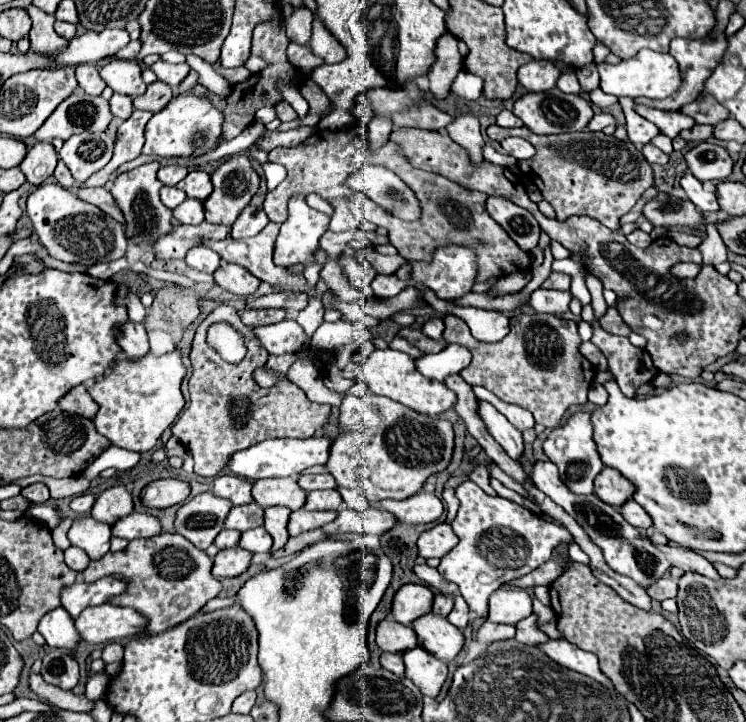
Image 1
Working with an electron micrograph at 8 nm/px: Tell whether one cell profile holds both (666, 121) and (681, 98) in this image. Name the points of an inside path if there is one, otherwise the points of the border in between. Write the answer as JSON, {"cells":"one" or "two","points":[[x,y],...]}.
{"cells":"two","points":[[636,106],[649,106],[655,109],[665,111],[680,111]]}

